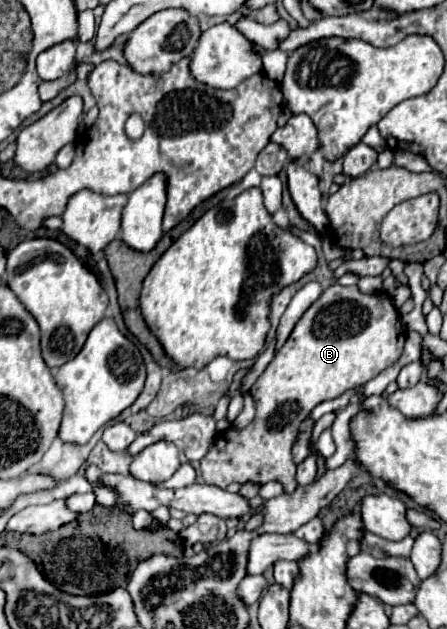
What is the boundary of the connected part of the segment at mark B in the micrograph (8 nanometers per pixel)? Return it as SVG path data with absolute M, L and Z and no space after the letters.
M330 285L300 317L288 341L252 385L250 391L256 403L254 421L244 429L232 425L218 433L210 453L200 461L204 481L222 489L232 481L280 481L284 491L292 493L296 489L292 443L296 441L298 425L318 403L340 397L348 389L368 383L380 371L394 365L402 355L404 341L406 331L400 313L386 293L364 295L358 287Z

